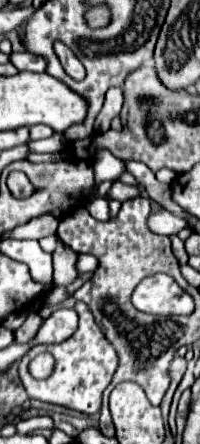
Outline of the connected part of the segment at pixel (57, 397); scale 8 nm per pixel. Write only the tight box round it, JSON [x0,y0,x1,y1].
[18,302,118,414]

